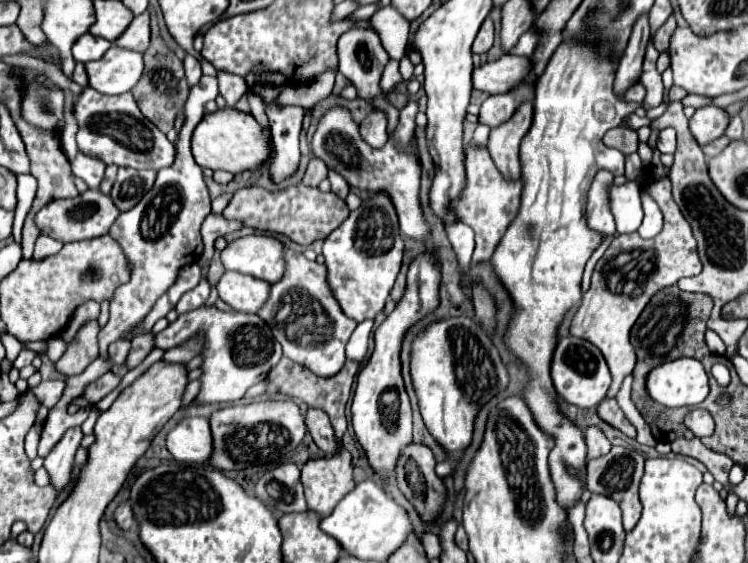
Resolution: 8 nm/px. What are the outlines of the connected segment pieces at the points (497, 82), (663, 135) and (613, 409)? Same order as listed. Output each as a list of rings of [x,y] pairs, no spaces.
[[[502,55],[498,61],[484,63],[478,69],[474,69],[474,89],[486,91],[490,95],[512,91],[526,81],[528,67],[532,67],[532,63],[528,63],[528,57]]]
[[[670,127],[662,129],[660,135],[658,135],[656,147],[658,147],[660,153],[674,153],[674,149],[676,149],[676,131],[672,131]]]
[[[604,399],[602,403],[600,403],[600,407],[598,407],[598,415],[606,421],[606,423],[610,423],[612,427],[616,427],[616,429],[620,429],[622,433],[626,433],[628,437],[636,437],[636,427],[626,419],[626,415],[624,415],[624,411],[618,407],[618,403],[616,403],[616,399]]]

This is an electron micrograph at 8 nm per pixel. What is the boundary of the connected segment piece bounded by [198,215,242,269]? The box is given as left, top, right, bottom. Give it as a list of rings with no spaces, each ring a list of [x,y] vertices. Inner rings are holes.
[[[208,215],[206,221],[202,223],[202,241],[204,241],[204,251],[200,255],[198,267],[204,269],[208,267],[208,257],[212,257],[214,253],[214,241],[222,235],[228,235],[236,229],[240,229],[242,223],[240,221],[228,221],[222,215]]]

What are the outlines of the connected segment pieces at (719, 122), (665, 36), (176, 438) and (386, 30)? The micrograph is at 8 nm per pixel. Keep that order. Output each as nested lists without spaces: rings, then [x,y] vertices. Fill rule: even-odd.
[[[706,105],[696,109],[696,113],[690,117],[690,131],[700,145],[706,145],[722,137],[728,123],[730,123],[730,115],[722,107]]]
[[[670,15],[668,17],[668,21],[654,33],[654,37],[652,37],[652,43],[654,43],[654,47],[658,49],[658,51],[668,51],[668,41],[670,41],[670,33],[672,33],[672,29],[676,27],[676,21],[674,21],[674,15]]]
[[[204,417],[182,419],[166,437],[166,447],[180,463],[206,465],[212,457],[212,431]]]
[[[388,5],[386,9],[374,13],[370,23],[378,31],[389,57],[400,61],[406,55],[406,43],[408,43],[408,31],[410,31],[408,21],[394,7]]]

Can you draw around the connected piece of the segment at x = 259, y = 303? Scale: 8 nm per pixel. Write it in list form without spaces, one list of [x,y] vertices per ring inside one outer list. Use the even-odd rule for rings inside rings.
[[[226,271],[216,285],[218,295],[232,309],[242,313],[258,313],[268,301],[270,283],[256,279],[252,275],[240,275],[236,271]]]

